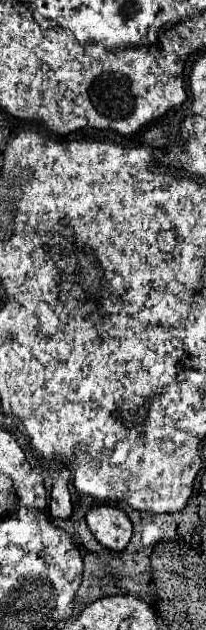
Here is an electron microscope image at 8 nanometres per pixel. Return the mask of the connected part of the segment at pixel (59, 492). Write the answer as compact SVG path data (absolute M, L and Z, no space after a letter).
M61 466L59 476L53 482L49 512L55 520L67 520L71 516L71 510L73 510L73 504L71 504L71 494L69 494L69 470Z

